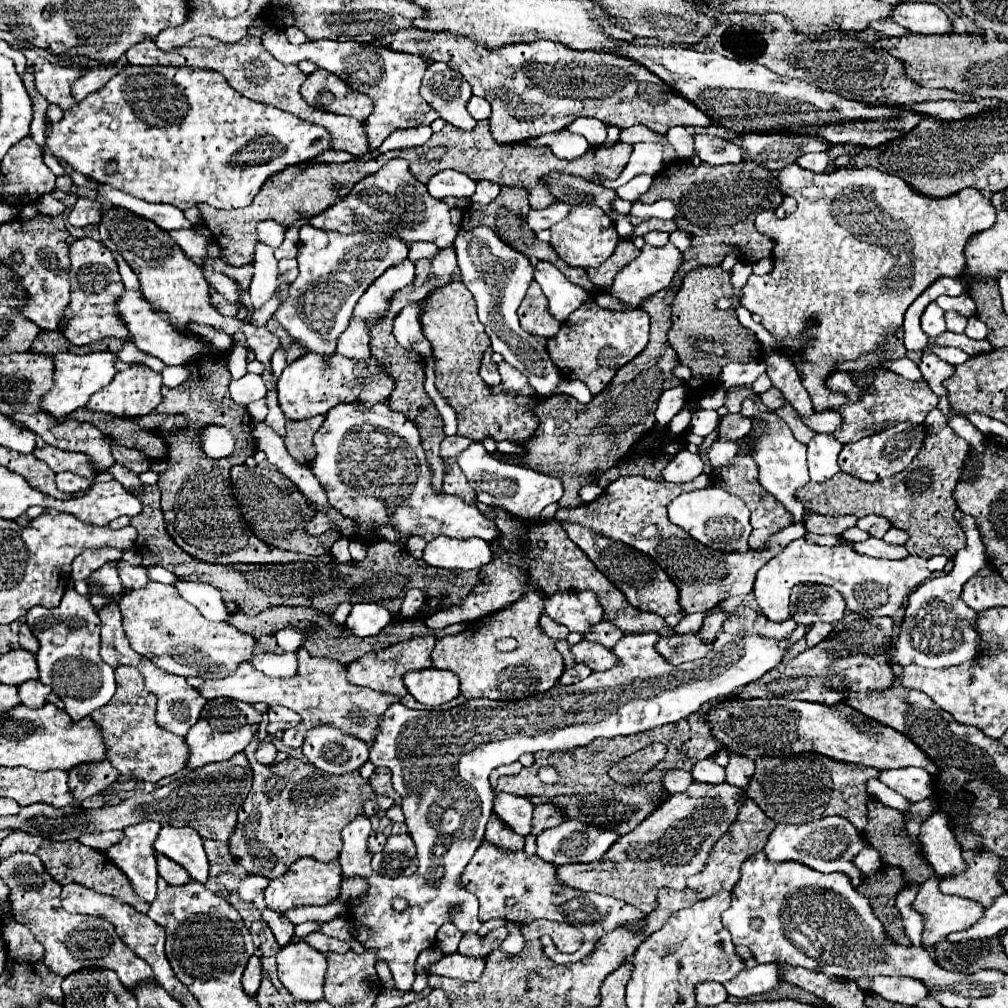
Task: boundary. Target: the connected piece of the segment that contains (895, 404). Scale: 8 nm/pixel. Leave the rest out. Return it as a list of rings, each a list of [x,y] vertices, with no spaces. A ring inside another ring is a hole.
[[[873,369],[875,371],[875,379],[873,379],[873,395],[863,395],[859,389],[853,389],[853,379],[847,371],[835,371],[835,375],[831,375],[827,379],[827,387],[831,391],[841,391],[847,393],[847,397],[851,397],[851,401],[847,401],[847,405],[843,405],[843,409],[835,409],[841,417],[843,417],[843,425],[835,431],[835,437],[841,443],[853,443],[859,441],[863,437],[869,437],[873,433],[879,433],[899,421],[907,421],[907,423],[923,423],[927,413],[931,409],[937,407],[939,397],[929,389],[929,385],[919,379],[919,381],[909,381],[903,379],[901,375],[895,375],[887,369]]]

